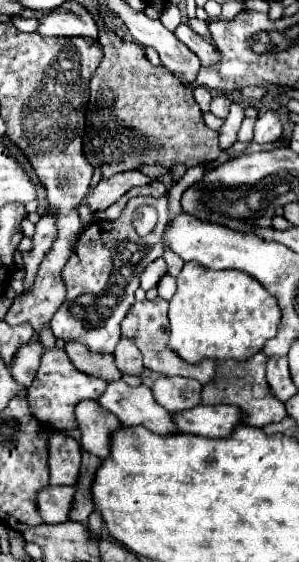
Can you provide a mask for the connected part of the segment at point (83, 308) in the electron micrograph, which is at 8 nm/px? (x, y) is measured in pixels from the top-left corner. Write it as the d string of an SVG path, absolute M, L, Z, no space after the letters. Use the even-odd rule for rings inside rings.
M185 164L171 166L171 182L167 184L167 192L159 198L155 196L135 196L127 202L121 216L111 222L93 222L89 224L71 254L67 266L63 268L63 282L67 286L67 298L61 308L55 312L51 328L55 338L81 342L93 352L115 352L119 342L119 324L131 304L135 302L135 290L139 288L139 274L143 268L155 258L163 256L163 246L159 244L159 236L169 220L169 190L183 178L187 172ZM151 204L159 212L159 220L155 228L147 236L139 236L131 224L131 214L135 206Z

